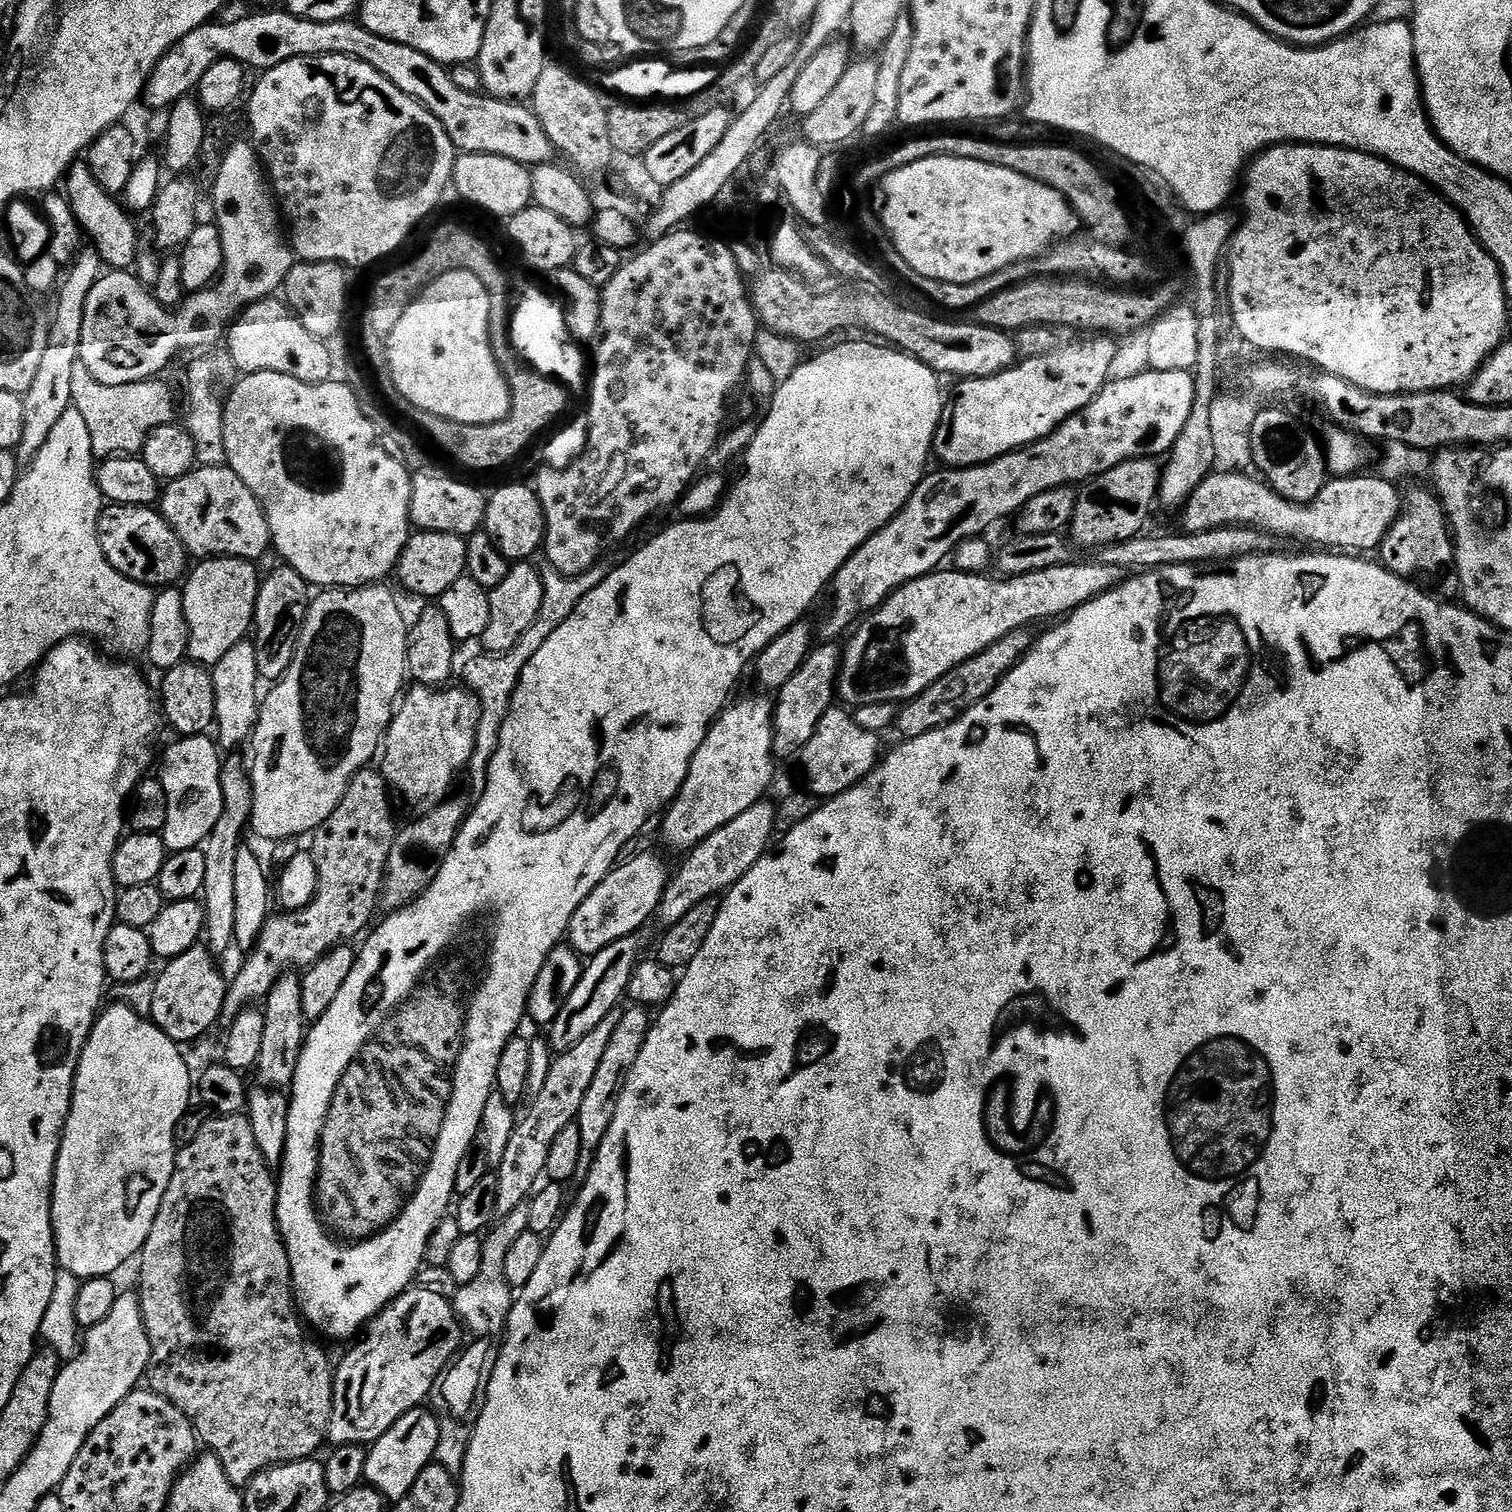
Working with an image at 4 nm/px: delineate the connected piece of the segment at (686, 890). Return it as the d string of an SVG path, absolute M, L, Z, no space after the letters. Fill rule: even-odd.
M767 799L759 800L754 806L750 806L750 810L746 810L746 814L738 814L734 822L726 822L726 826L714 830L714 834L701 840L681 859L685 860L681 862L677 872L675 869L671 873L662 900L656 908L654 920L661 924L661 929L667 930L674 926L674 922L678 922L682 914L694 910L698 902L727 893L729 888L733 888L744 877L746 870L750 870L750 866L754 866L754 862L758 862L758 858L769 851L773 843L772 834L777 831L777 805L768 803Z

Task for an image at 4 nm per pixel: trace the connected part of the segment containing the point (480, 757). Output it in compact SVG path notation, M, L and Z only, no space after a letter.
M547 566L541 567L540 578L544 591L542 610L538 610L538 618L534 618L534 622L530 622L530 630L526 630L526 634L522 634L522 638L518 638L518 646L514 646L514 650L503 652L500 656L492 656L491 659L487 655L479 654L480 656L465 662L465 682L463 681L463 683L466 685L467 691L471 692L477 703L480 704L476 745L466 769L468 788L472 791L471 799L473 801L480 800L486 790L488 767L498 750L500 731L508 717L508 711L512 705L512 695L516 692L526 662L530 662L530 658L534 658L534 654L538 654L538 649L544 645L546 638L550 638L550 634L554 634L554 630L558 630L558 626L562 626L562 622L566 622L566 618L570 618L570 614L574 614L578 602L582 602L582 598L586 598L586 594L590 594L590 590L594 590L594 586L598 586L604 581L606 572L605 569L602 569L603 567L597 566L591 568L586 574L563 576L558 570Z

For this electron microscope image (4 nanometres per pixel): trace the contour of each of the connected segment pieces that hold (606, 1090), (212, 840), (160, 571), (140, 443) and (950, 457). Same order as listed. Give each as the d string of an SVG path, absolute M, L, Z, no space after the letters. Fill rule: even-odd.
M639 1006L629 1007L630 1010L624 1010L620 1015L618 1027L614 1030L614 1035L610 1038L610 1043L606 1046L606 1051L602 1054L602 1061L598 1066L594 1079L590 1082L590 1087L586 1090L585 1099L582 1101L581 1109L576 1116L575 1124L578 1126L578 1132L581 1135L581 1155L577 1161L577 1169L574 1175L567 1179L563 1185L562 1202L567 1208L577 1201L582 1186L589 1177L590 1167L593 1166L594 1158L598 1146L602 1144L611 1122L614 1120L614 1113L618 1108L618 1099L621 1098L621 1092L625 1086L625 1080L629 1076L630 1070L637 1061L638 1054L641 1053L642 1046L645 1044L646 1034L651 1028L651 1017L647 1009Z
M232 754L232 756L223 761L220 766L220 781L222 782L222 802L224 805L222 806L222 818L218 822L218 826L214 826L214 830L209 834L206 843L203 845L202 851L204 853L204 861L206 862L206 874L204 875L204 886L202 889L202 903L204 906L204 936L206 937L206 946L208 947L213 954L221 954L220 952L224 952L229 947L230 949L233 947L233 940L235 938L234 934L234 865L237 864L237 855L238 848L242 845L242 838L240 838L240 834L249 827L250 821L252 819L252 777L250 775L249 769L246 767L246 760L244 760L240 756L234 756L238 754Z
M121 504L105 507L96 522L96 537L102 546L102 554L106 554L110 566L114 566L114 570L118 570L118 574L139 584L145 584L153 590L163 590L183 581L189 571L190 553L184 549L184 543L176 536L176 532L169 527L155 507L135 508Z
M77 362L74 366L74 375L70 381L70 394L72 395L72 407L82 414L86 421L86 427L90 430L90 446L94 450L97 461L110 460L114 456L139 457L144 451L146 438L160 426L173 423L176 417L176 404L172 401L172 392L163 384L163 379L153 378L142 382L130 382L126 386L106 386L100 384L86 366Z
M1103 334L1097 335L1095 338L1084 338L1081 344L1064 344L1061 348L1056 348L1053 352L1044 352L1041 356L1032 356L1029 360L1021 359L1019 362L1011 365L1004 372L994 374L990 378L976 378L974 380L960 380L957 383L956 396L957 400L947 405L940 419L940 425L936 431L936 443L934 445L935 459L941 460L944 468L973 468L975 464L988 464L991 460L1002 458L1011 452L1019 452L1021 448L1027 448L1029 444L1037 444L1040 440L1048 439L1054 429L1059 428L1061 424L1065 424L1071 416L1075 416L1084 411L1084 407L1102 391L1105 384L1109 383L1110 375L1108 371L1112 368L1112 363L1116 360L1116 344L1117 341L1111 336Z

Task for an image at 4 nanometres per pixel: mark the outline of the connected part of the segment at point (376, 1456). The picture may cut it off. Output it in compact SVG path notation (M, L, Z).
M421 1406L402 1414L402 1418L398 1418L398 1422L394 1422L394 1426L390 1426L390 1430L386 1430L386 1434L368 1448L364 1479L367 1487L379 1492L385 1501L406 1498L406 1494L410 1494L410 1486L418 1482L418 1474L422 1474L422 1470L426 1470L426 1466L436 1459L440 1420L435 1411L427 1412L426 1409Z

